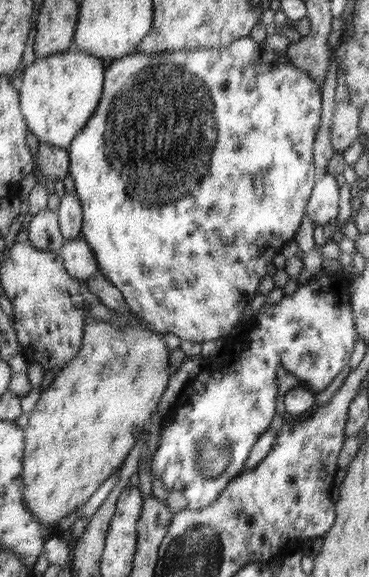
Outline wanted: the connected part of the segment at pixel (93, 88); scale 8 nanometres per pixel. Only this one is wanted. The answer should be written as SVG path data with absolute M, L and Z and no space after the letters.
M76 49L38 57L22 72L23 117L39 143L67 148L85 130L102 101L103 74L103 59Z

